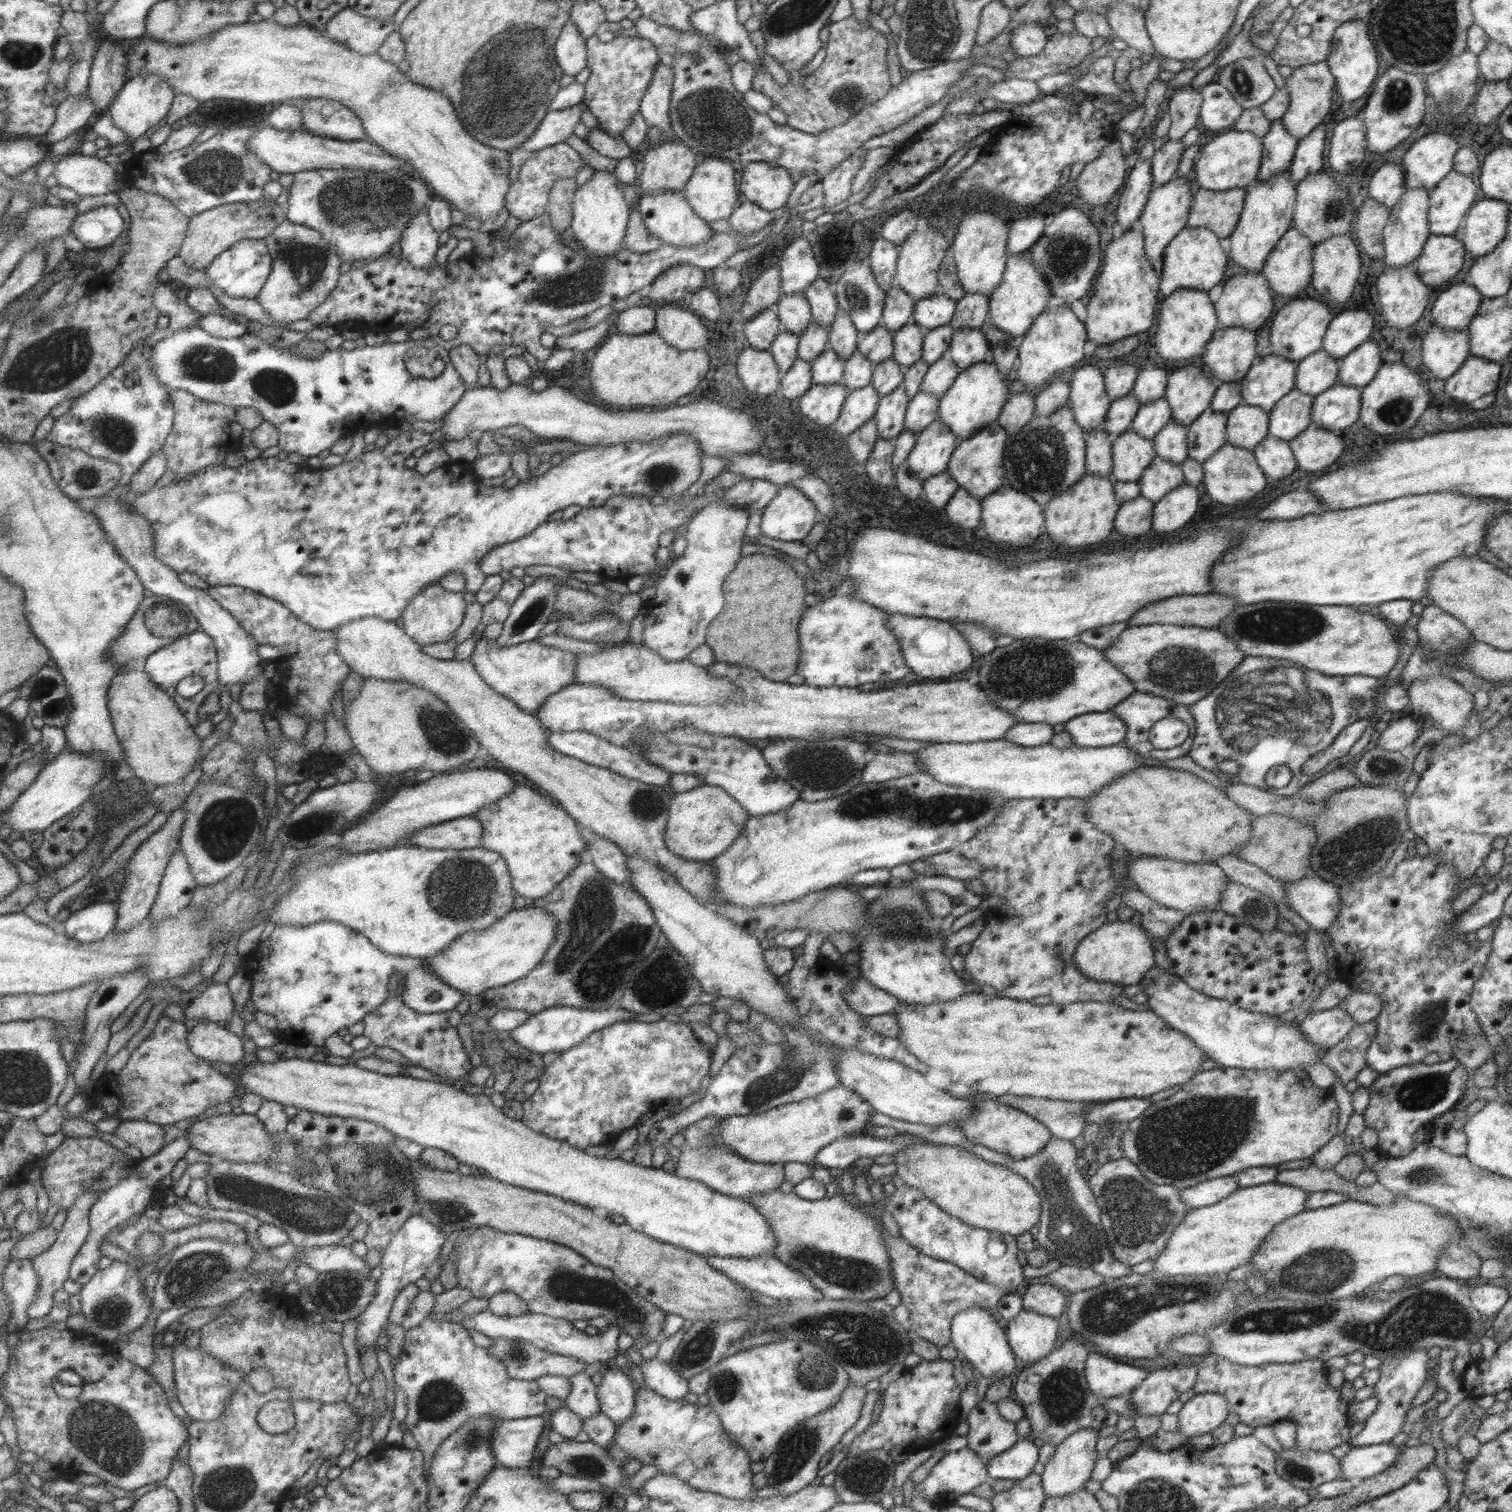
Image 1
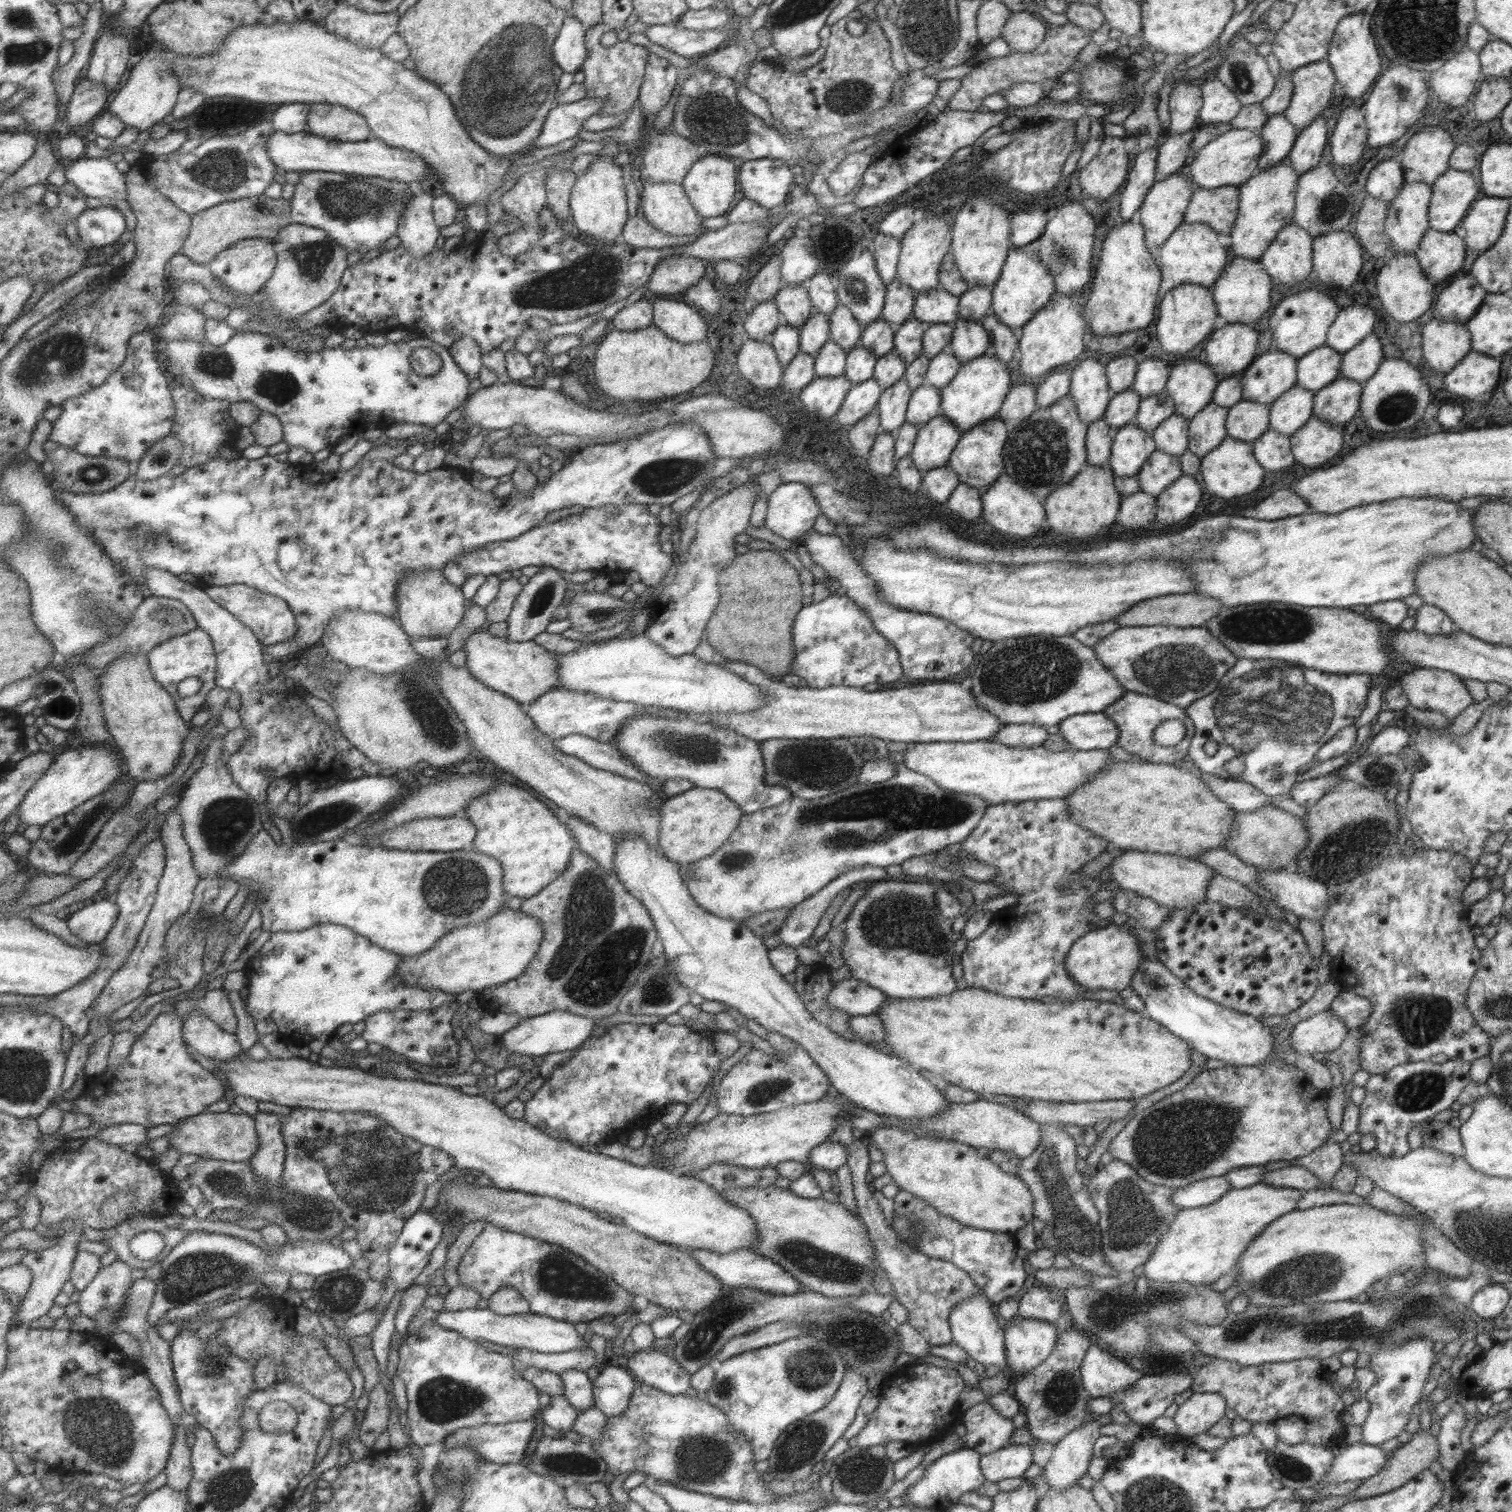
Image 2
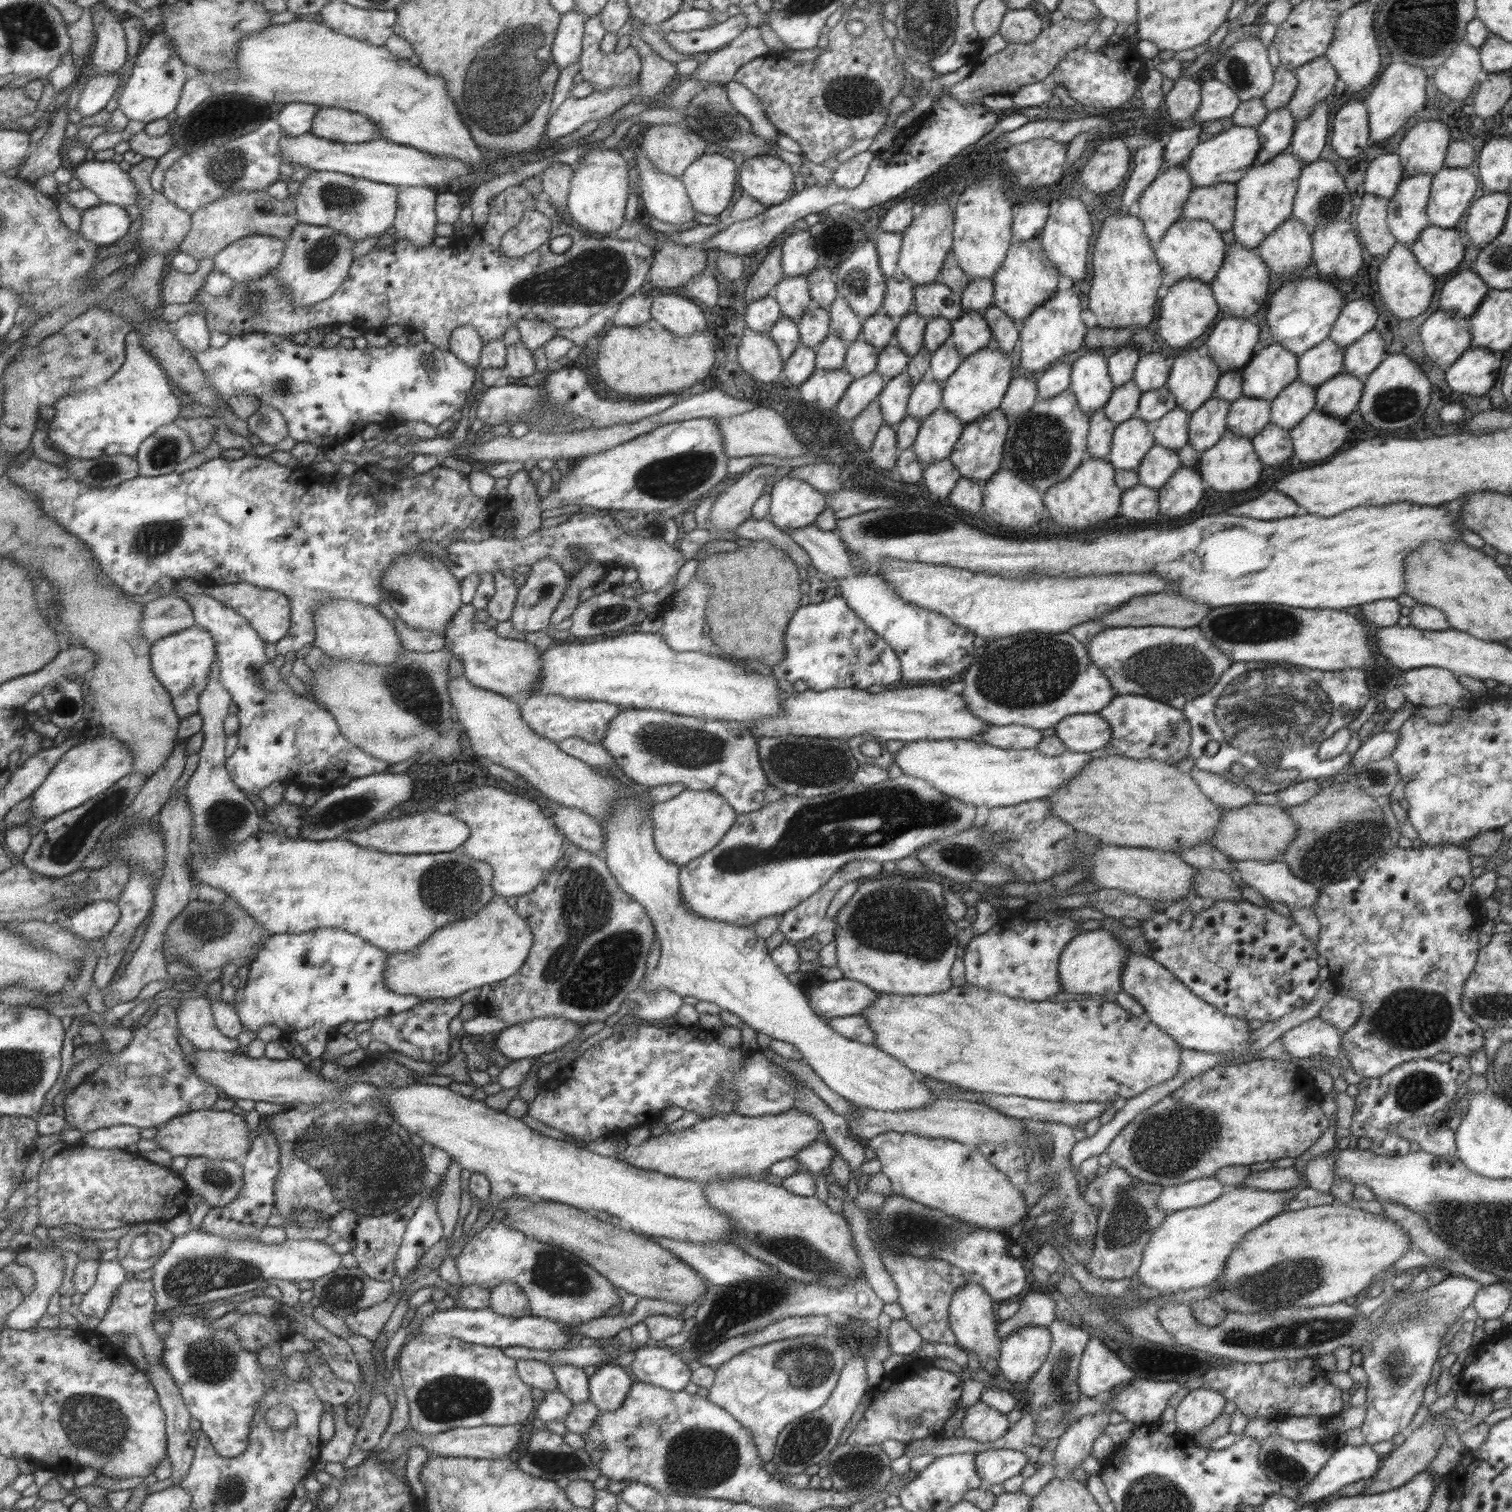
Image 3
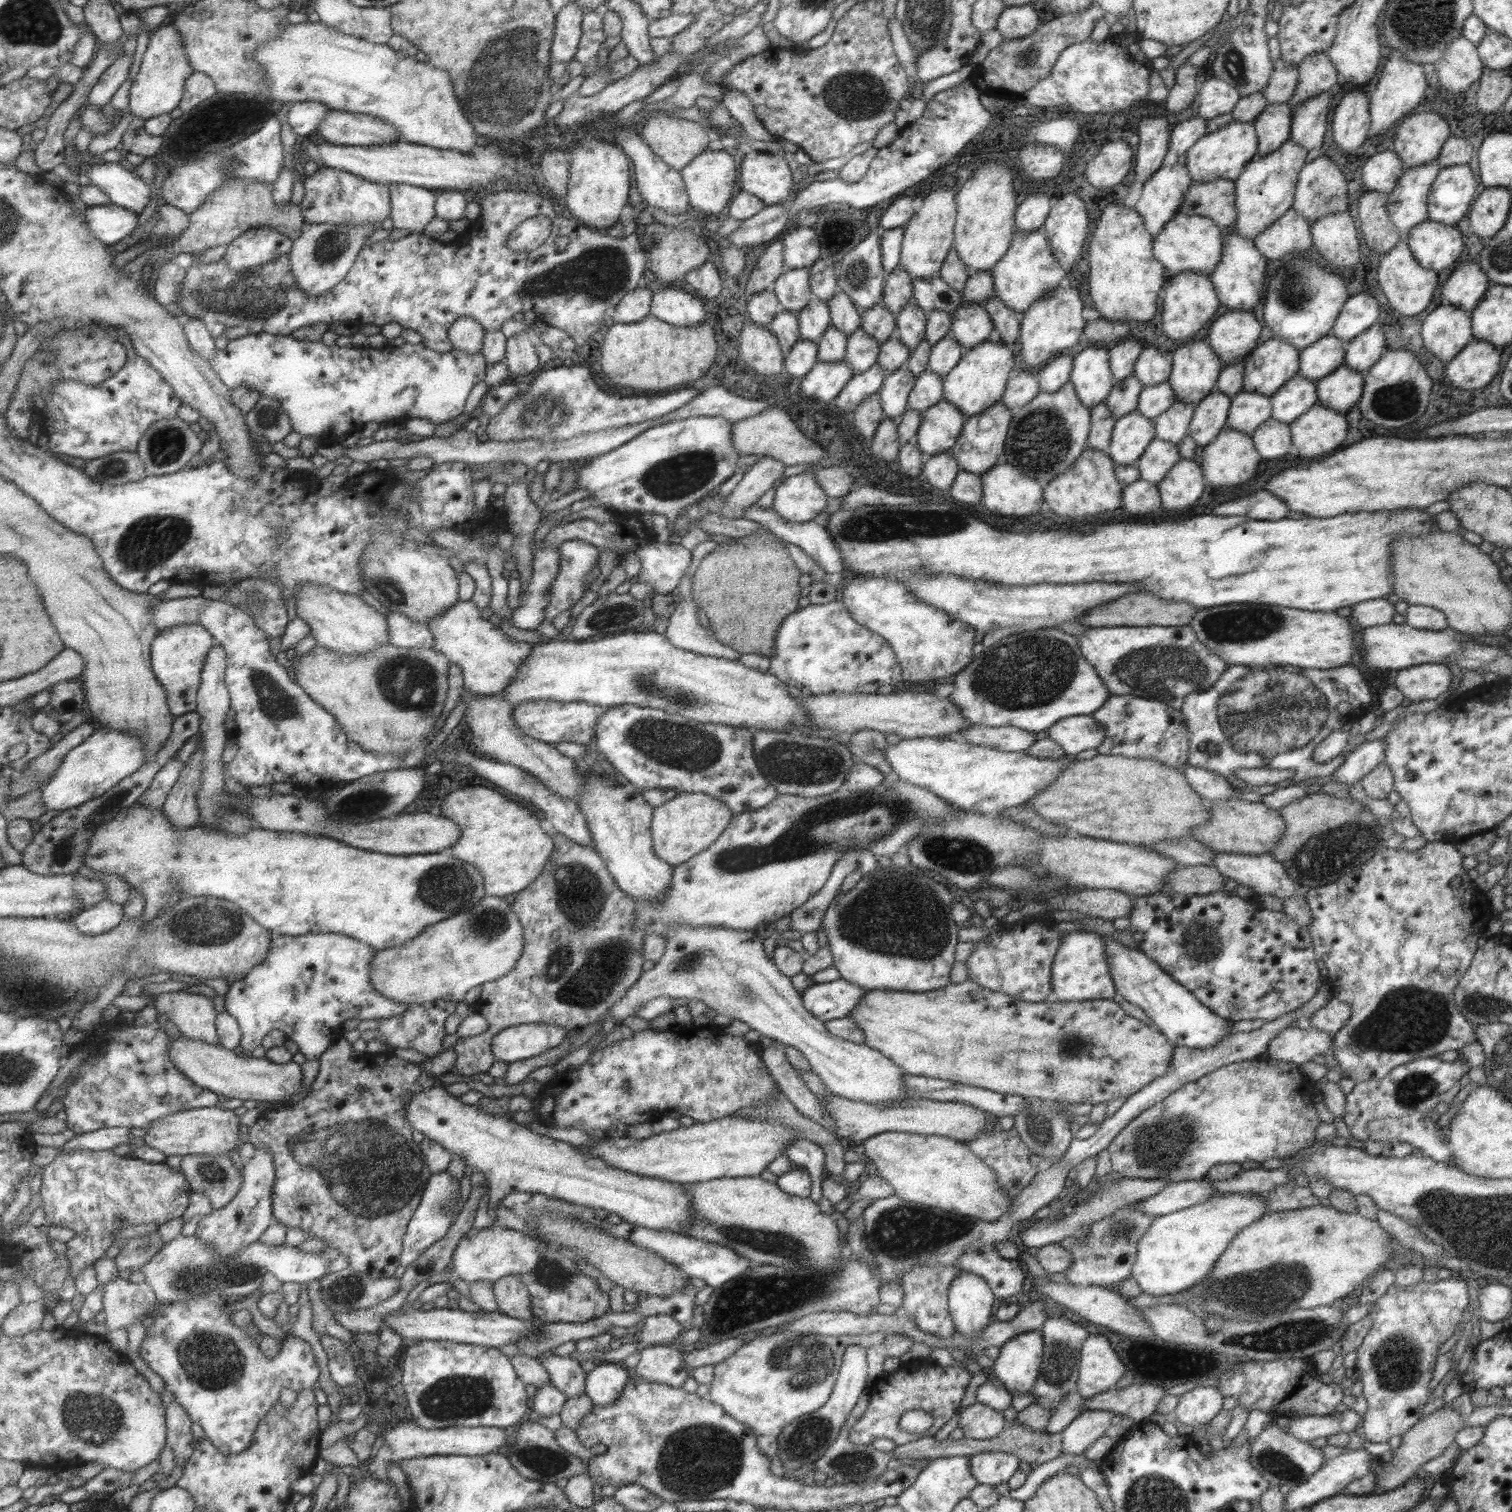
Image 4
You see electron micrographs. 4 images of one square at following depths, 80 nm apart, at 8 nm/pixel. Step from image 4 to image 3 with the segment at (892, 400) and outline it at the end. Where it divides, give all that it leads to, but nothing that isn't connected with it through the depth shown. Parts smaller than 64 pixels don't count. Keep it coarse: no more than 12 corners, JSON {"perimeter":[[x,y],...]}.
{"perimeter":[[905,368],[876,396],[885,424],[905,418],[912,389]]}

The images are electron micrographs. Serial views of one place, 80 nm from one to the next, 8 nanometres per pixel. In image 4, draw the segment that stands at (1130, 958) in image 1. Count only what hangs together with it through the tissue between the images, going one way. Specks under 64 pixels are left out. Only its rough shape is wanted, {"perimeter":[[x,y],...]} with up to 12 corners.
{"perimeter":[[1103,936],[1060,938],[1052,1001],[1116,999]]}

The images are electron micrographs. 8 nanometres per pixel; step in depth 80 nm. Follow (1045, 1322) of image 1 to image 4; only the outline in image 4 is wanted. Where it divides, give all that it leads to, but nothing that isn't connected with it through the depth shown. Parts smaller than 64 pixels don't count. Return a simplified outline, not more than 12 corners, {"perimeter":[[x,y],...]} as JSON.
{"perimeter":[[1040,1332],[1006,1340],[989,1371],[1010,1392],[1031,1391],[1043,1356]]}

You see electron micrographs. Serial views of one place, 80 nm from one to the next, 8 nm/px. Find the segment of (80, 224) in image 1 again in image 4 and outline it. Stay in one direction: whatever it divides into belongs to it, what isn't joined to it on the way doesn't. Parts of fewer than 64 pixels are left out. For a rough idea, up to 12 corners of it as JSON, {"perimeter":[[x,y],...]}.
{"perimeter":[[118,204],[85,210],[93,234],[117,244],[139,226]]}

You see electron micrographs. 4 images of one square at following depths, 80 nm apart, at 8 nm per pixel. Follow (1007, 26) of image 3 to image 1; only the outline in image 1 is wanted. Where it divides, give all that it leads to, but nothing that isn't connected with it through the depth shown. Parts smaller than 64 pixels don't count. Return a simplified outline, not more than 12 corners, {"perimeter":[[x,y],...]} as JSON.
{"perimeter":[[1019,23],[1009,35],[1012,52],[1033,56],[1045,46],[1044,24]]}

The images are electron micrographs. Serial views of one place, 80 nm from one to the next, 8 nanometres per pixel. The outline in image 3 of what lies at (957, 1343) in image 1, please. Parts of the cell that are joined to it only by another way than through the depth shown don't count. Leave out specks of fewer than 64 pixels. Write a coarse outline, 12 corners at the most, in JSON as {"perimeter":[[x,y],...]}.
{"perimeter":[[967,1282],[948,1306],[955,1342],[980,1358],[999,1356],[993,1301]]}

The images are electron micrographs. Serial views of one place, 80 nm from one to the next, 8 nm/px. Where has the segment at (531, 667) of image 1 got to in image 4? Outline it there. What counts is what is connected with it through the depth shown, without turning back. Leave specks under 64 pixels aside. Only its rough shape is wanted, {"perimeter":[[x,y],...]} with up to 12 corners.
{"perimeter":[[471,599],[427,622],[432,649],[461,669],[464,695],[425,755],[463,718],[470,695],[501,692],[532,645]]}

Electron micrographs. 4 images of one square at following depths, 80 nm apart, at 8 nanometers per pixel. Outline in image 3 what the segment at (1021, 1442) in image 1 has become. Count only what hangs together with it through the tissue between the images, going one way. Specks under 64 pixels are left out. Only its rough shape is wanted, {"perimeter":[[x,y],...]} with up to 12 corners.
{"perimeter":[[1018,1450],[975,1454],[985,1486],[1020,1474],[1028,1462]]}

